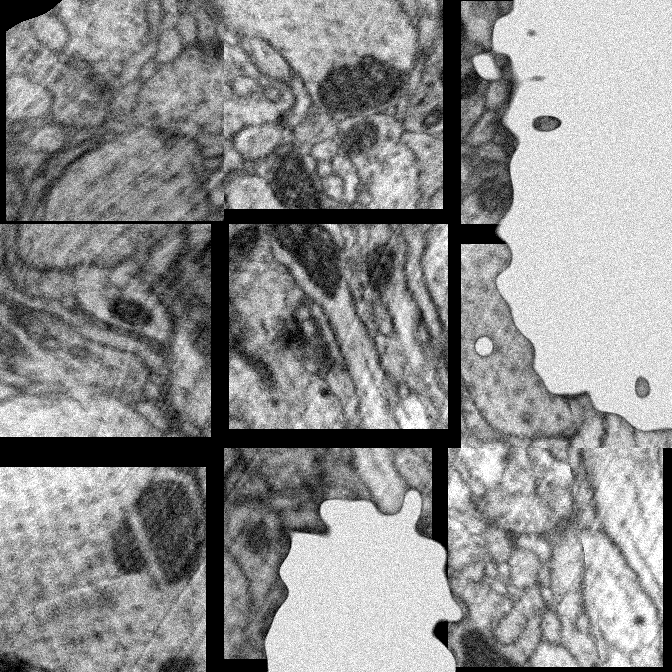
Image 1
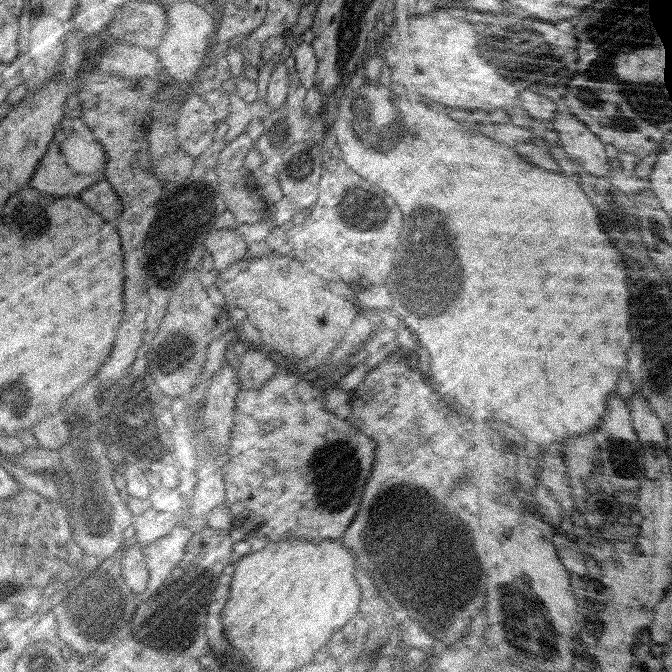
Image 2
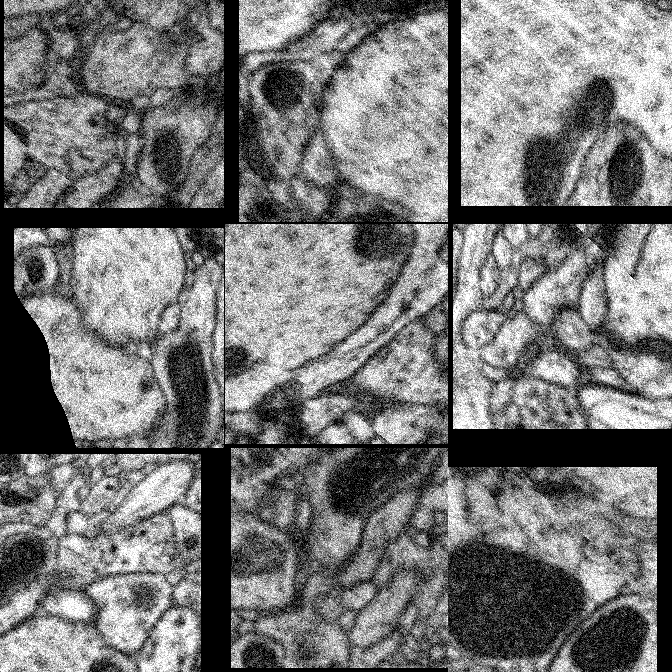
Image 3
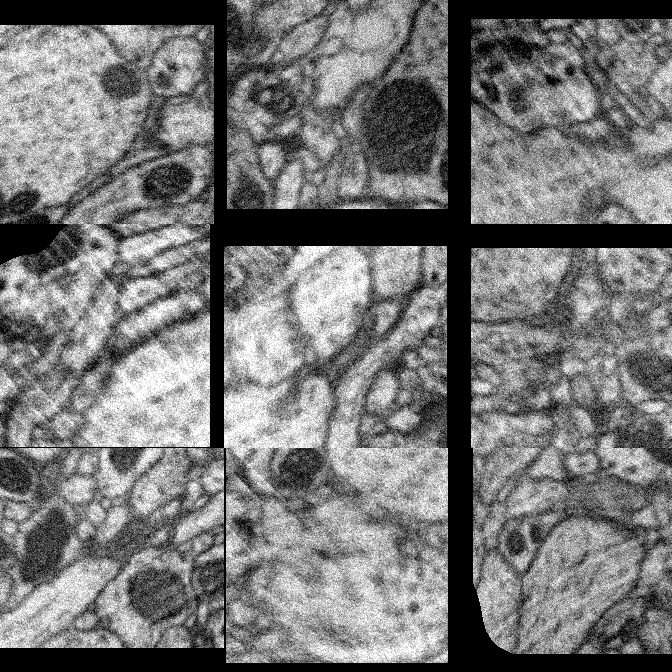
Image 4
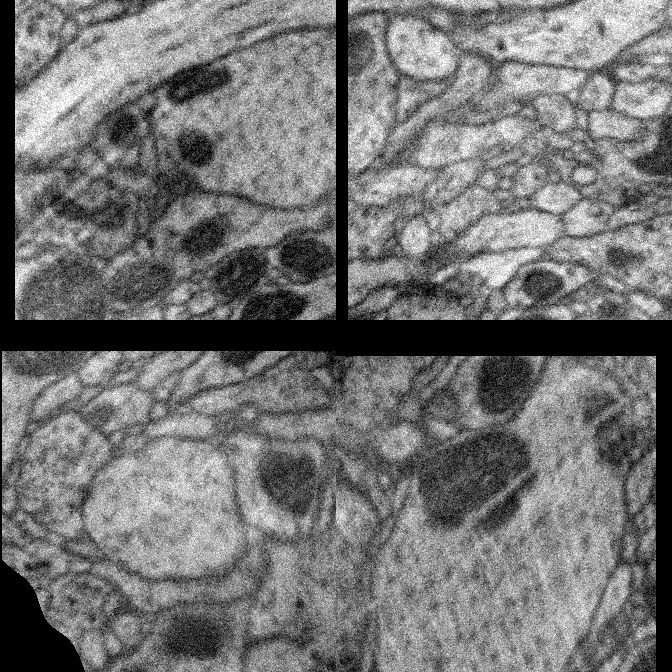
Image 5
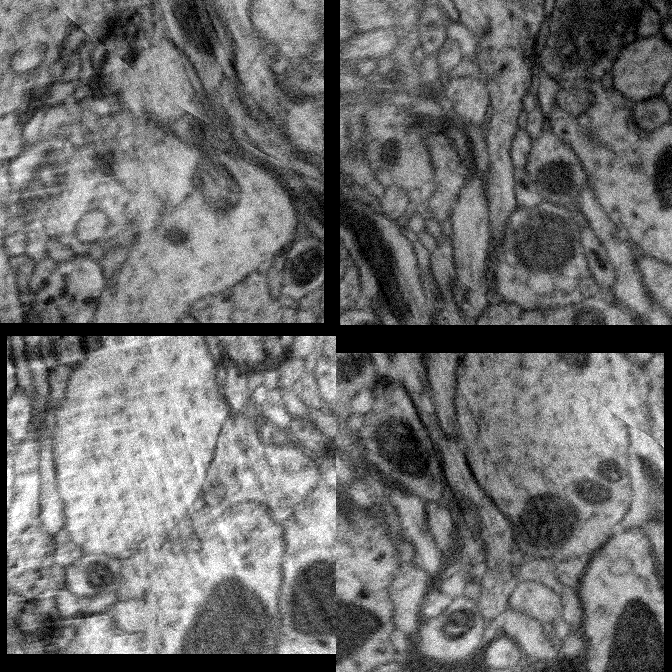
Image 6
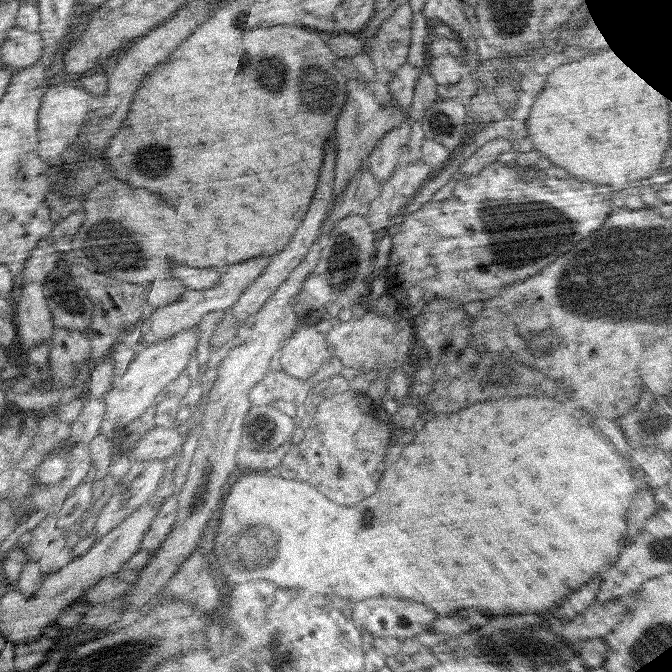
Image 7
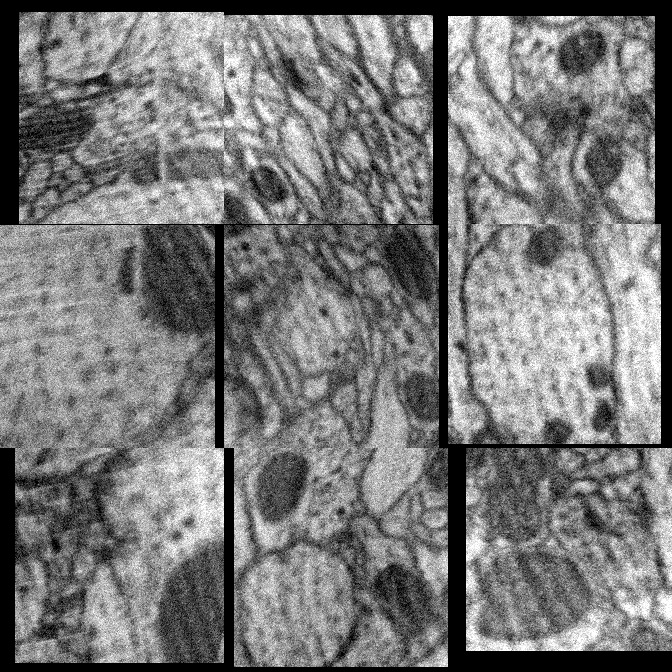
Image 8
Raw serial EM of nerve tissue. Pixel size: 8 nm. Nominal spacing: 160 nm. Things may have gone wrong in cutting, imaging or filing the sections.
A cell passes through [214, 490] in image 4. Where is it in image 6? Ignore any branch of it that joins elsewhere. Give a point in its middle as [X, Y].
[470, 99]

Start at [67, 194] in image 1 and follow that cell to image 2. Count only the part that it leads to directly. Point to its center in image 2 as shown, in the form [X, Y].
[290, 599]

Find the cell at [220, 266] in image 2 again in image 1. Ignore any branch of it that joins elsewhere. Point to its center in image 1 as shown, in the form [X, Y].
[412, 418]

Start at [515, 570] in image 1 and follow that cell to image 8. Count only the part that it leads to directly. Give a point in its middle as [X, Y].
[413, 113]

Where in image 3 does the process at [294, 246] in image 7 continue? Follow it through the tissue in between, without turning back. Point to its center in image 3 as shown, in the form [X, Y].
[590, 309]

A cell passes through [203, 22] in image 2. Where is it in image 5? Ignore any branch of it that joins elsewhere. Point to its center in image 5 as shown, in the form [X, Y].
[645, 101]

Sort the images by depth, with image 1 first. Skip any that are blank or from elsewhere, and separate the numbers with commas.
1, 5, 8, 2, 3, 7, 6, 4

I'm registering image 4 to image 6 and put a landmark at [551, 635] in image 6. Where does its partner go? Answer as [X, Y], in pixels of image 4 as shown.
[305, 187]

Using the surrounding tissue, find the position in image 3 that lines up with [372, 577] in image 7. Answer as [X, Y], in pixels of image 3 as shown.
[603, 23]

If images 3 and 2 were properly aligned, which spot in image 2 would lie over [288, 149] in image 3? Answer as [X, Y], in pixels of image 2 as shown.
[586, 476]

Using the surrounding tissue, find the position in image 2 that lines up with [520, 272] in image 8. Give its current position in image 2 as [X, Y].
[59, 236]

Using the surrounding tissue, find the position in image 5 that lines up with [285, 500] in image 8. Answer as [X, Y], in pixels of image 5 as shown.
[256, 460]

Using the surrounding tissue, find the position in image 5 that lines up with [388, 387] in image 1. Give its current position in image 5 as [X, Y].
[392, 254]

